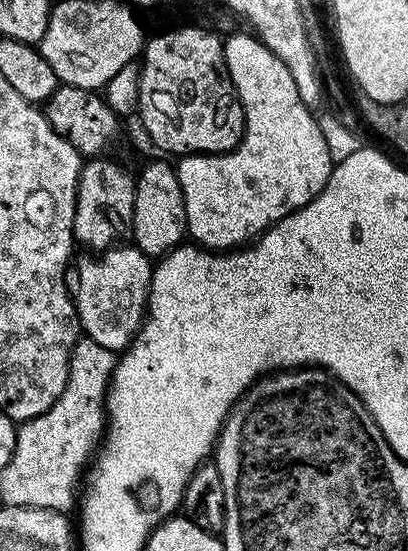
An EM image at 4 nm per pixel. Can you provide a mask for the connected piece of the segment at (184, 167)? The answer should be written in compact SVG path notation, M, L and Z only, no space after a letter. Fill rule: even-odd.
M252 33L249 34L233 34L224 39L225 65L229 68L229 79L233 81L240 109L241 106L245 109L243 133L236 147L216 154L193 152L182 157L178 161L182 162L175 166L185 201L188 237L196 245L214 252L240 247L240 242L248 236L252 226L268 227L278 218L284 218L294 208L305 205L315 194L321 193L334 168L334 162L328 155L327 141L318 126L318 119L299 96L299 88L287 64L283 64L279 56L271 53L264 41L258 40Z

